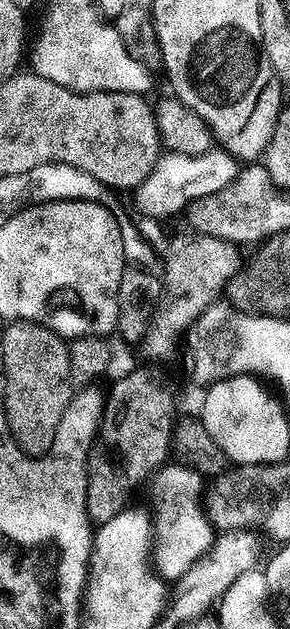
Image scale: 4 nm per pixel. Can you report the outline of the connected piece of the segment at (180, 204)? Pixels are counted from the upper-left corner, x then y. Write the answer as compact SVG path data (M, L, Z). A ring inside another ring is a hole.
M212 148L201 156L160 153L159 159L153 164L153 172L149 172L149 176L145 176L143 183L133 191L135 206L143 213L144 219L162 220L174 214L182 215L193 200L209 196L209 192L221 192L221 188L225 188L225 184L237 176L240 168L235 157L222 148Z

